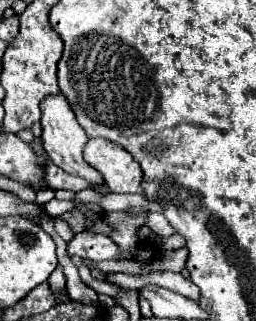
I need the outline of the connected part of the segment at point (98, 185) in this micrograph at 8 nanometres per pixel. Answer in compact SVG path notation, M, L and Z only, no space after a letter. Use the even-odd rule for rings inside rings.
M56 95L56 97L50 97L50 99L44 99L42 101L42 119L40 119L40 123L42 123L42 143L44 143L44 149L46 149L46 153L50 155L50 159L52 159L52 163L54 165L58 165L60 169L64 169L66 173L70 173L70 175L78 175L78 177L84 177L88 183L90 183L90 189L92 191L96 191L98 195L104 195L100 189L104 189L104 177L96 171L96 169L92 169L86 161L84 161L84 157L82 157L82 147L84 147L84 143L86 143L86 131L84 131L84 127L76 121L76 115L72 113L72 109L70 109L70 105L66 103L66 97L64 95Z

